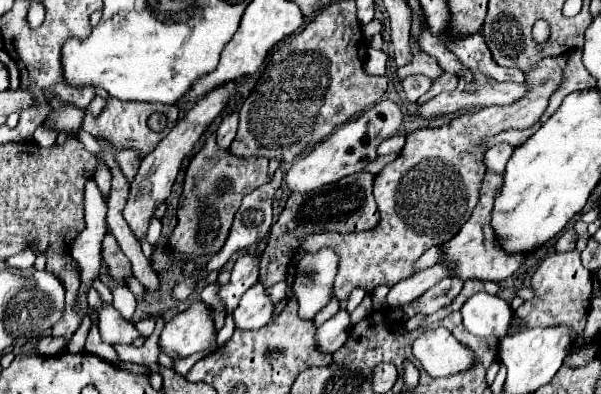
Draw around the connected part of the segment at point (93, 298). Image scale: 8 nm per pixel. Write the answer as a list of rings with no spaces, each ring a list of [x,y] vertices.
[[[95,287],[87,291],[87,303],[99,309],[99,329],[105,343],[133,343],[139,337],[139,331],[127,323],[113,305],[105,305]]]

